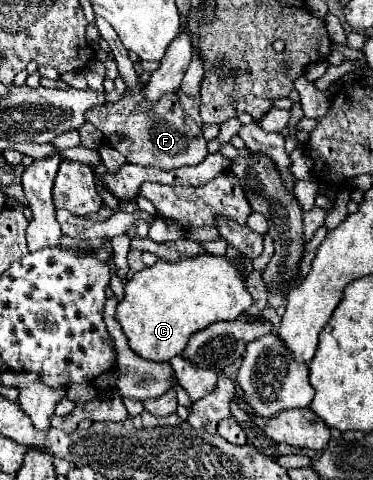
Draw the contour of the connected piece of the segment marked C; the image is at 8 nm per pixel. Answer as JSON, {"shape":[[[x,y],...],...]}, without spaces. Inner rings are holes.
{"shape":[[[204,254],[178,262],[158,260],[154,266],[136,272],[124,284],[124,298],[118,302],[116,320],[138,356],[152,362],[170,362],[172,356],[184,352],[192,334],[214,322],[238,318],[250,304],[252,296],[236,266],[226,256]]]}

